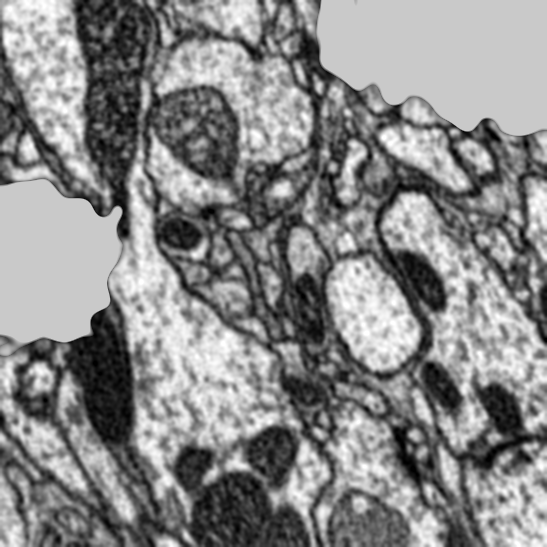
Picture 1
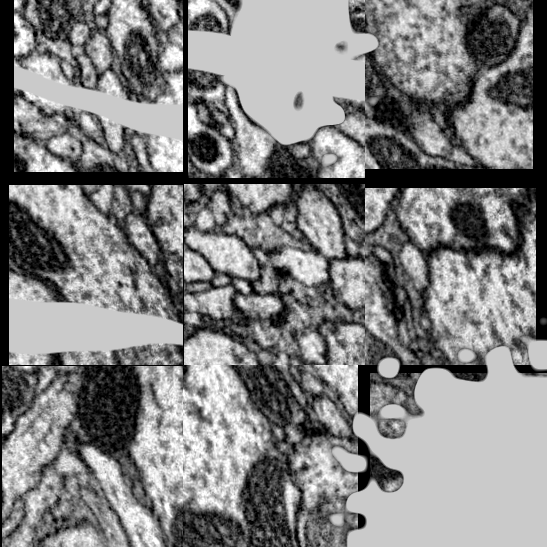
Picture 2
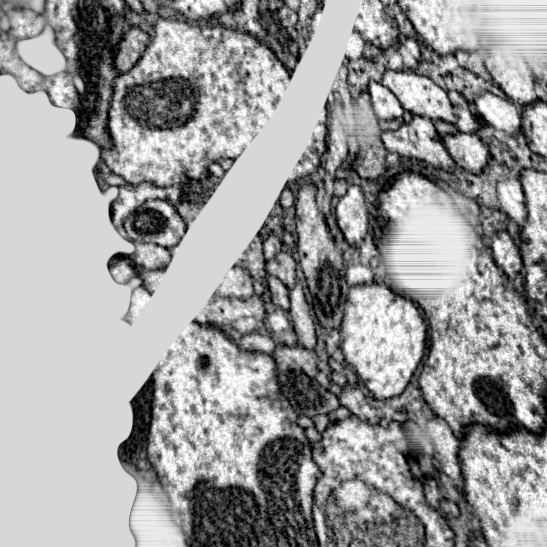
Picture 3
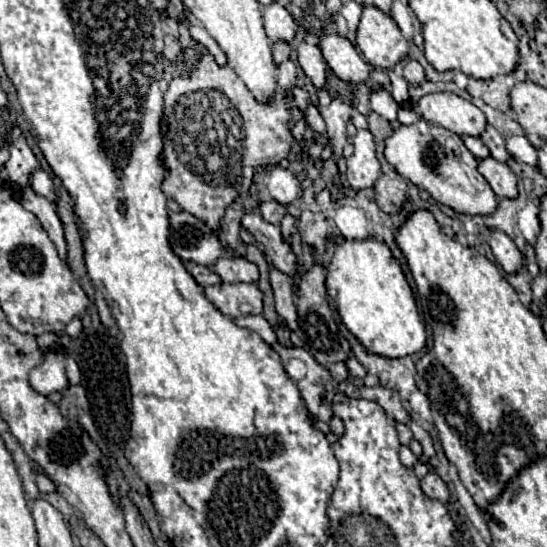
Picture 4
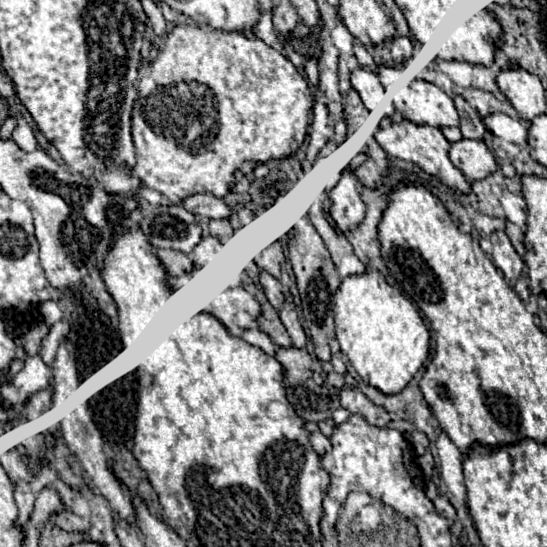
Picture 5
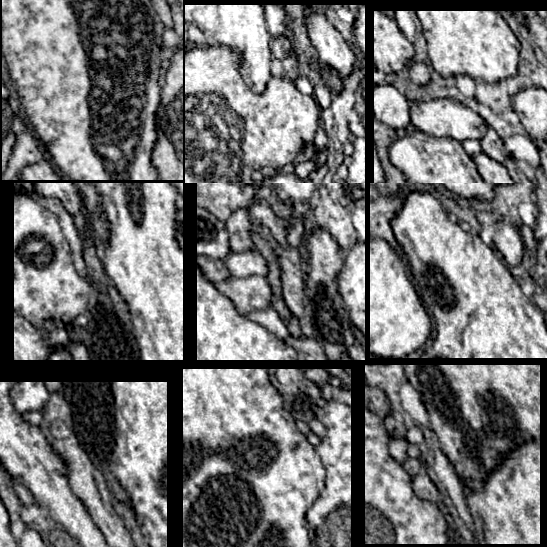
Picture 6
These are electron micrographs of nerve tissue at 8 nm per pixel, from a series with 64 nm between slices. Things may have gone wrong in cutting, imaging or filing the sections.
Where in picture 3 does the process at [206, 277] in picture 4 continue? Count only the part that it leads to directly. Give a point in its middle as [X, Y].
[150, 256]

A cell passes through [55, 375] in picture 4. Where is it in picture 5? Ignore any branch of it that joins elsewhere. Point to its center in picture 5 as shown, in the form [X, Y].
[36, 377]

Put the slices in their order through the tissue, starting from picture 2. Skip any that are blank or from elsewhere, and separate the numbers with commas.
2, 3, 5, 1, 6, 4

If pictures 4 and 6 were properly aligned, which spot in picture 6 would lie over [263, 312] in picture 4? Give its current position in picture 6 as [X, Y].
[278, 307]

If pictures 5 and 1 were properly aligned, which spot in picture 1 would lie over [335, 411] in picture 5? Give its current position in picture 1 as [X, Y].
[326, 400]

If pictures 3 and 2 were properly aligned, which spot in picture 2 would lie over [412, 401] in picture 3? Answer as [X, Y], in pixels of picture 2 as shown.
[389, 232]

